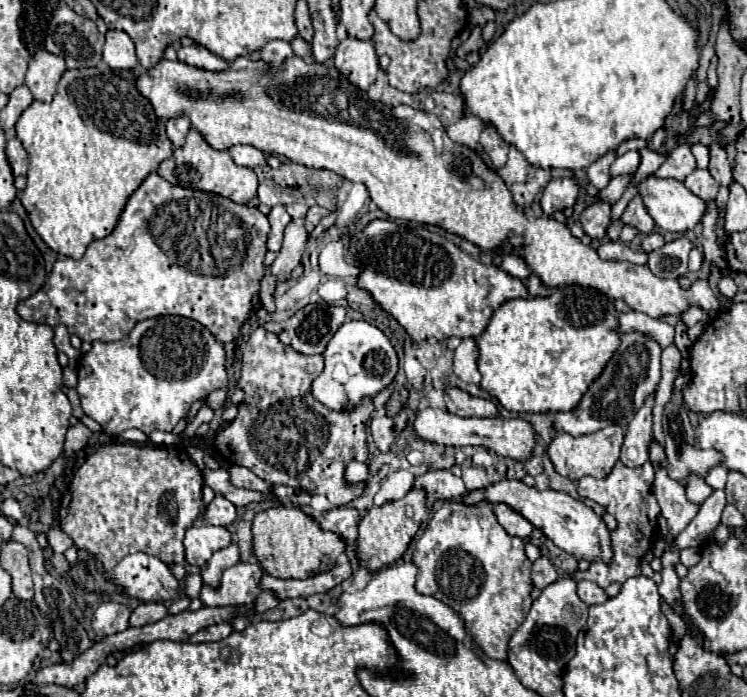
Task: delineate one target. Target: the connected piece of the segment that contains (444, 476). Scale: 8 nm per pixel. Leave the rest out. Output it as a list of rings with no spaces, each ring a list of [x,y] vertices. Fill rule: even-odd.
[[[428,470],[416,480],[414,488],[426,490],[430,508],[438,500],[460,500],[468,492],[462,478],[454,476],[450,470]]]

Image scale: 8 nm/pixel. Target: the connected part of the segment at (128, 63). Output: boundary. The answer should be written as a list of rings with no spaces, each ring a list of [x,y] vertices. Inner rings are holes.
[[[108,30],[104,42],[104,62],[112,70],[132,70],[138,66],[134,42],[122,30]]]

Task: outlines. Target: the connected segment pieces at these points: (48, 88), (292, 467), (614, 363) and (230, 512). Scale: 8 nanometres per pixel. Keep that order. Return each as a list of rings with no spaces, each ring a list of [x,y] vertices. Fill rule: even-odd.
[[[38,50],[32,56],[28,72],[26,72],[26,86],[34,94],[34,100],[50,102],[64,70],[66,70],[64,58],[54,56],[46,50]]]
[[[254,330],[242,352],[242,376],[238,386],[246,392],[238,416],[216,434],[218,452],[238,466],[246,466],[270,484],[300,486],[312,494],[324,494],[334,506],[346,506],[358,498],[366,482],[350,484],[344,478],[350,460],[368,460],[366,424],[374,412],[370,398],[356,410],[336,412],[320,406],[310,394],[312,380],[322,372],[322,356],[296,354],[276,334]]]
[[[642,332],[622,334],[622,344],[612,356],[612,360],[606,364],[604,372],[594,380],[594,384],[588,388],[588,392],[582,396],[580,404],[574,410],[556,414],[554,428],[572,436],[582,436],[602,430],[610,424],[626,426],[634,418],[634,414],[644,406],[644,400],[652,396],[660,384],[660,354],[662,348],[654,338]]]
[[[214,496],[214,500],[206,508],[204,522],[214,526],[230,526],[236,520],[236,508],[224,496]]]

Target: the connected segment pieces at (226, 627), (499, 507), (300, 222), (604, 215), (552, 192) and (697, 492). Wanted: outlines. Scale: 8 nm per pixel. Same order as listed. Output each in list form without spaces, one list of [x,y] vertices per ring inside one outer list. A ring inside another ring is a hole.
[[[224,622],[224,624],[214,624],[214,626],[202,628],[200,632],[192,634],[192,636],[190,636],[190,642],[218,642],[218,640],[228,638],[230,632],[232,632],[232,626],[230,626],[228,622]]]
[[[496,504],[494,514],[496,514],[498,522],[508,530],[508,534],[520,536],[520,538],[530,538],[534,526],[522,514],[512,510],[508,504]]]
[[[304,218],[292,220],[292,222],[286,226],[282,250],[278,252],[276,262],[270,266],[270,274],[272,274],[278,282],[288,280],[290,274],[292,274],[292,270],[300,264],[300,258],[302,258],[302,254],[304,254],[306,242],[308,242],[308,232],[304,230]]]
[[[596,202],[588,208],[584,208],[578,218],[576,218],[582,226],[582,230],[596,240],[602,240],[606,236],[606,228],[610,224],[610,206],[604,202]]]
[[[556,178],[556,180],[550,180],[548,186],[544,188],[540,206],[544,214],[552,216],[554,212],[572,208],[576,198],[578,198],[578,184],[572,178]]]
[[[690,478],[690,480],[688,480],[686,498],[688,498],[692,504],[702,504],[710,494],[712,494],[712,488],[710,488],[704,480],[700,480],[700,478]]]

